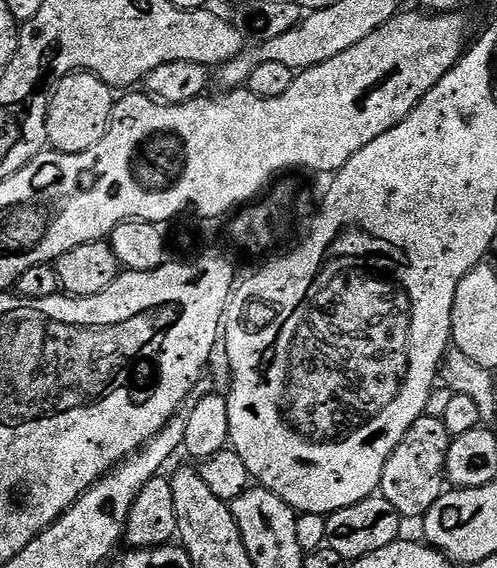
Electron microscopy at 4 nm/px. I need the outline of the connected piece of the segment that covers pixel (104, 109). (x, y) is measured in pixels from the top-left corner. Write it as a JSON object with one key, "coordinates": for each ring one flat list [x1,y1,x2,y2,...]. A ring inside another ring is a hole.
{"coordinates":[[75,71,66,75,51,93,51,104,47,106,47,141,56,151,72,155,85,149,93,149,105,137,111,125,111,111,117,99,112,88,98,75,90,71]]}

